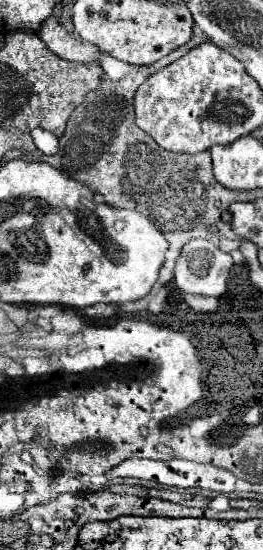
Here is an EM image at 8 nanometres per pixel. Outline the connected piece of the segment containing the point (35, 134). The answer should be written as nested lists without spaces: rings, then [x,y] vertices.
[[[35,128],[32,130],[31,136],[35,146],[45,152],[45,154],[55,154],[59,148],[57,148],[57,136],[53,136],[51,132],[43,130],[43,128]]]

